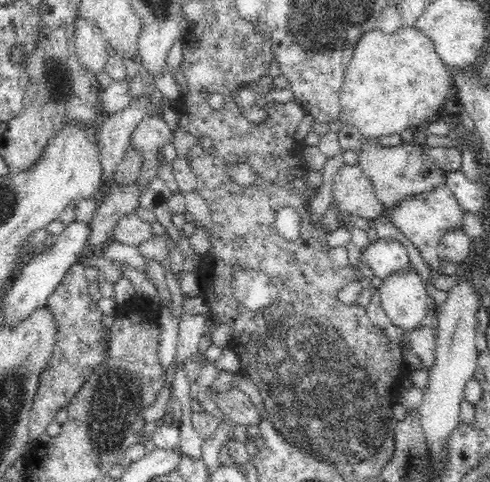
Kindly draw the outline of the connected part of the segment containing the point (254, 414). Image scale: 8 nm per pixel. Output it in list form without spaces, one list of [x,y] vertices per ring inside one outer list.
[[[234,386],[228,391],[210,393],[208,396],[221,410],[221,416],[231,419],[234,424],[244,424],[247,427],[258,425],[262,420],[260,411],[253,405],[248,395]]]

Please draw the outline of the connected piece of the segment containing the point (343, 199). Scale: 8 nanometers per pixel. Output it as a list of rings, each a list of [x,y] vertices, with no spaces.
[[[357,164],[344,165],[333,178],[333,202],[339,210],[373,221],[384,212],[384,203],[377,196],[370,178]]]

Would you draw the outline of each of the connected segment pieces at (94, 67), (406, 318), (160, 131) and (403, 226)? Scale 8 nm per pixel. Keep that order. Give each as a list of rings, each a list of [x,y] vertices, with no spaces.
[[[77,16],[75,30],[75,55],[83,67],[93,74],[99,73],[106,66],[108,50],[107,40],[102,35],[101,29],[92,21]]]
[[[414,267],[398,270],[378,288],[381,306],[389,318],[388,324],[413,332],[423,325],[428,315],[428,292],[424,280]]]
[[[147,115],[138,124],[136,130],[132,132],[129,146],[136,150],[141,150],[142,153],[149,156],[156,153],[164,144],[172,142],[173,138],[172,131],[164,122],[162,116]]]
[[[444,184],[437,186],[434,190],[406,197],[389,212],[389,215],[393,225],[414,244],[422,256],[422,260],[428,264],[434,274],[438,274],[441,273],[441,258],[438,256],[440,239],[447,232],[461,227],[462,212],[463,209],[457,198],[450,188]]]

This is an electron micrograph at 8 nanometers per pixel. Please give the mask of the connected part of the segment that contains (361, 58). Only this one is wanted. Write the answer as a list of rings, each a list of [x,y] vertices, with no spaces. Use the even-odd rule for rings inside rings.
[[[404,26],[393,33],[384,34],[381,30],[360,34],[358,46],[354,50],[354,58],[346,69],[343,87],[340,94],[342,119],[351,123],[359,134],[366,138],[380,138],[392,134],[400,135],[406,129],[416,130],[439,117],[446,94],[452,87],[449,67],[435,51],[434,42],[420,30]]]

